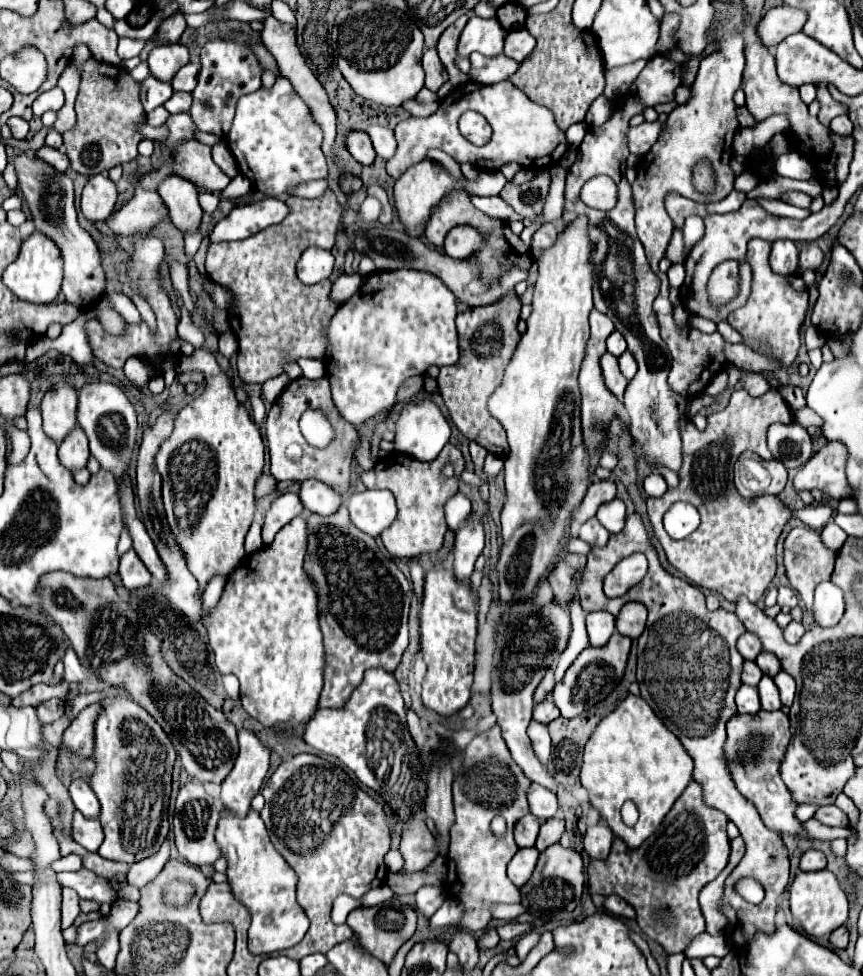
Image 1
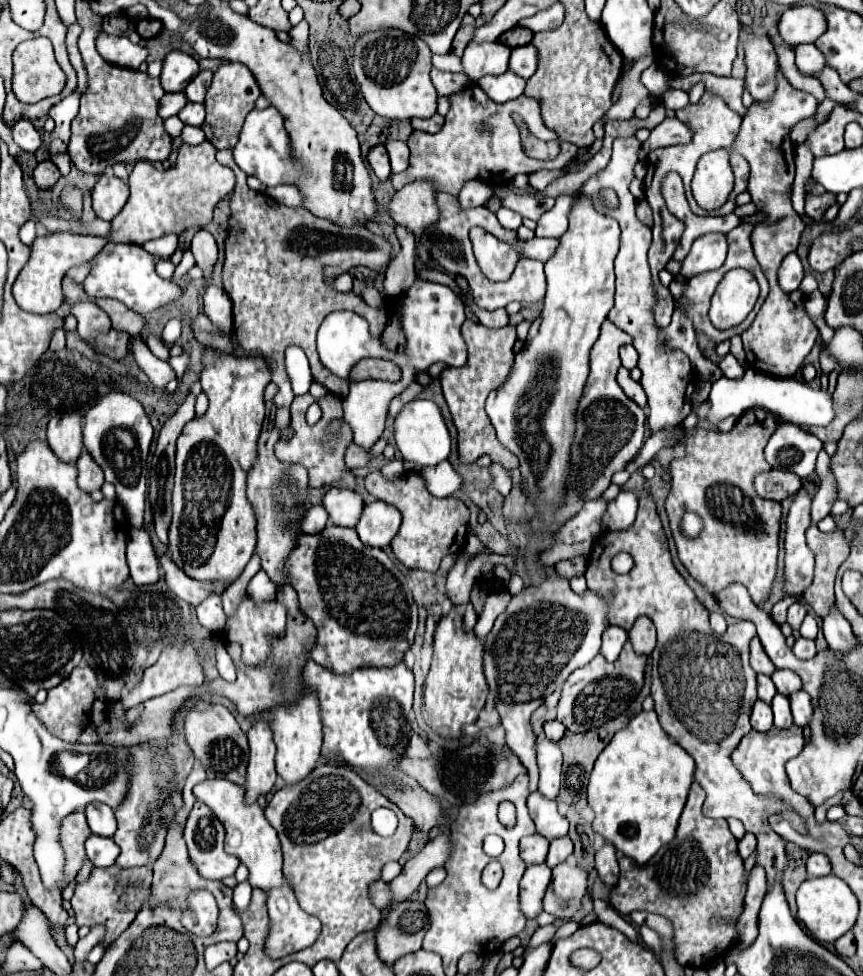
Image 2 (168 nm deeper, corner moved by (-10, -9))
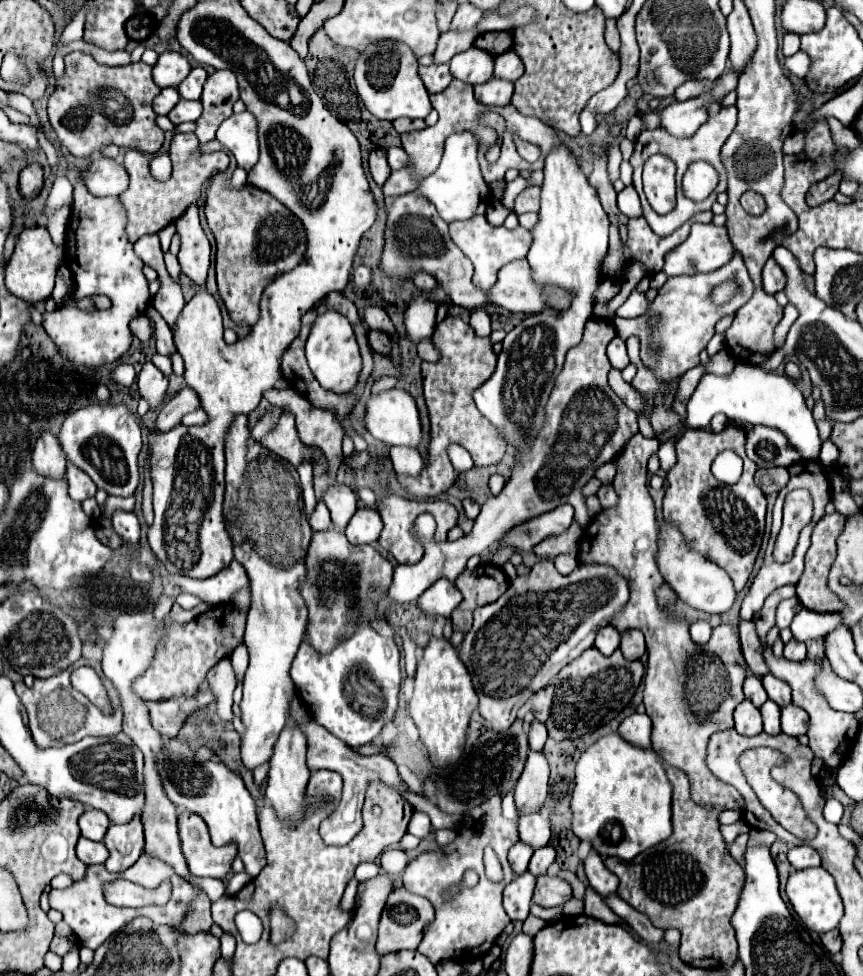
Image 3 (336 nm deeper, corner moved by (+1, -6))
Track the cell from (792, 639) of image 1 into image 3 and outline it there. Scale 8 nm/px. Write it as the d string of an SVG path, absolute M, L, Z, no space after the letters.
M790 640L786 646L784 646L784 658L786 660L792 660L792 662L802 662L806 658L806 646L798 640Z

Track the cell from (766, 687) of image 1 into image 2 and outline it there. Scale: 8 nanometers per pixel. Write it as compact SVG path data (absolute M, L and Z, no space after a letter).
M777 693L773 697L773 715L775 715L775 727L791 727L793 725L793 717L791 717L791 709L789 709L789 697Z

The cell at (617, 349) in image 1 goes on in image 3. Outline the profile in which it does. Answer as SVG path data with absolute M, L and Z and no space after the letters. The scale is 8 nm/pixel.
M616 336L610 344L608 344L608 358L610 358L610 364L618 370L624 370L630 360L628 360L628 354L626 354L626 344L620 336Z

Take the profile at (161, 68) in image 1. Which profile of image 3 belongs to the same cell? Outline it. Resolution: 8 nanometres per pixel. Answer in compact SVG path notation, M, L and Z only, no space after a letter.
M164 52L160 54L156 66L154 66L154 82L160 88L178 88L178 84L188 76L190 64L188 60L178 52Z

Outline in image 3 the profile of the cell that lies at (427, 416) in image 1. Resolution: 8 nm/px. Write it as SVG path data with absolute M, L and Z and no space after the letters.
M392 388L392 390L380 392L380 394L372 394L366 402L364 426L376 440L390 444L390 446L416 446L420 442L420 434L422 434L416 402L402 388Z

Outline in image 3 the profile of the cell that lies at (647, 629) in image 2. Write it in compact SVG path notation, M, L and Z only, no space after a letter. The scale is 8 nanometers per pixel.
M626 630L622 634L622 644L620 650L626 660L640 660L646 654L646 644L644 644L644 634L638 630Z

